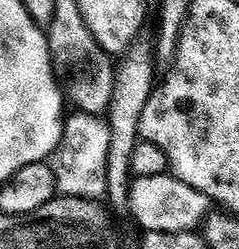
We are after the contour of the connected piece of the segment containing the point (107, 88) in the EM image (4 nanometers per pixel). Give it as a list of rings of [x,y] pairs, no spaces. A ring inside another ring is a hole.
[[[54,19],[45,28],[46,39],[48,41],[49,56],[52,59],[52,67],[56,74],[65,73],[68,77],[66,96],[83,97],[87,91],[85,85],[89,85],[91,94],[102,95],[101,99],[83,99],[78,107],[85,113],[103,113],[108,110],[109,99],[113,96],[113,77],[115,74],[112,58],[106,54],[105,50],[96,41],[87,26],[80,19],[74,21],[61,21]]]

